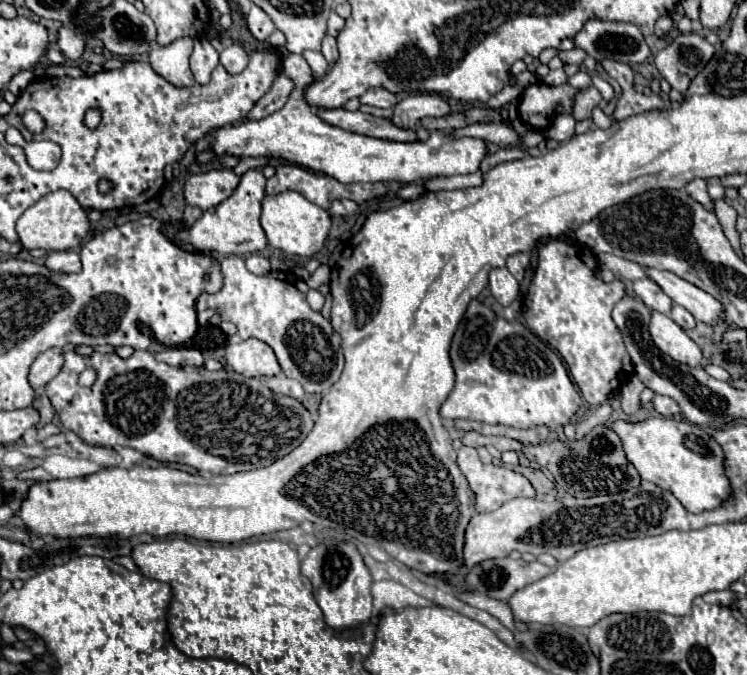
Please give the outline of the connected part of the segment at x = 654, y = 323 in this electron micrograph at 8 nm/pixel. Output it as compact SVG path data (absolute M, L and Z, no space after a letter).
M653 311L651 313L651 339L653 343L671 359L685 363L689 367L697 367L701 363L701 349L687 337L687 333L667 315Z

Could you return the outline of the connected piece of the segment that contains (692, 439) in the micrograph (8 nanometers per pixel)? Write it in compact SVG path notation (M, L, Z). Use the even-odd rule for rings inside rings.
M647 417L635 423L617 419L611 423L611 429L619 435L623 451L641 479L669 489L685 509L701 513L719 507L721 501L727 499L729 481L723 475L723 451L717 441L713 447L713 437L709 437L703 427L673 417Z

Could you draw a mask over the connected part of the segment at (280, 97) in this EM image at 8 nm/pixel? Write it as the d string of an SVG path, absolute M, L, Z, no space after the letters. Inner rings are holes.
M279 73L279 77L275 79L273 87L269 89L269 93L265 93L265 95L255 103L255 107L249 111L247 117L249 117L249 119L263 119L263 117L279 111L279 109L287 103L287 99L289 99L289 95L291 95L293 89L295 89L293 79L289 79L287 75Z

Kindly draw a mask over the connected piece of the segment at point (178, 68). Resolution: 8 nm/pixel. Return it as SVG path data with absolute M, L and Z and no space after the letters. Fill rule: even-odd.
M179 37L169 45L159 45L149 53L151 67L167 79L175 87L191 87L195 85L189 55L193 51L193 37Z

